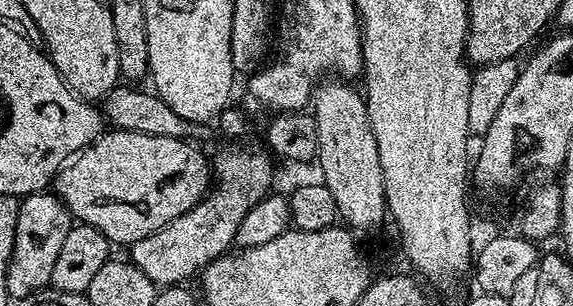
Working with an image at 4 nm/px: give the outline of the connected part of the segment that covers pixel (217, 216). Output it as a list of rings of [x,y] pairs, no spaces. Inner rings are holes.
[[[245,144],[227,145],[217,157],[212,157],[211,172],[216,179],[205,193],[204,200],[187,214],[175,218],[175,222],[167,222],[167,226],[155,234],[132,244],[128,249],[128,259],[158,286],[181,286],[189,282],[192,276],[194,279],[202,268],[234,247],[240,223],[255,205],[270,195],[272,162],[268,151],[260,152]]]

